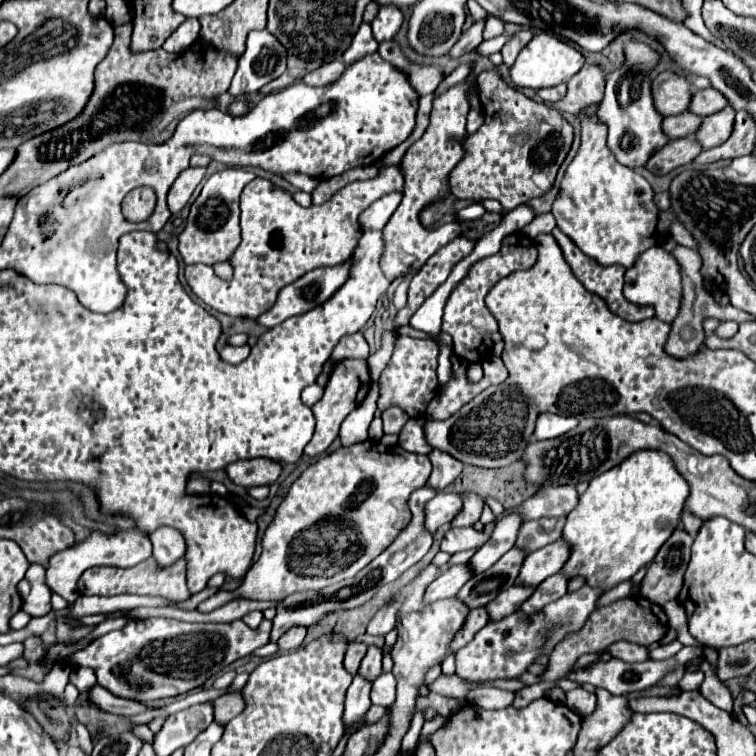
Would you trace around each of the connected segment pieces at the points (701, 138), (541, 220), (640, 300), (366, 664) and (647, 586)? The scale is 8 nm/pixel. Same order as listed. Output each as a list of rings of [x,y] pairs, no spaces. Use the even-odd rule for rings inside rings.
[[[725,106],[721,112],[703,118],[703,124],[695,132],[695,140],[701,144],[703,150],[723,144],[733,130],[733,118],[735,118],[735,110],[731,106]]]
[[[545,212],[545,214],[535,216],[535,218],[527,224],[527,226],[523,228],[523,234],[535,238],[537,234],[541,234],[541,232],[551,232],[553,228],[555,228],[555,218],[553,218],[551,212]]]
[[[647,248],[639,260],[625,272],[625,288],[623,294],[633,304],[649,304],[655,308],[655,316],[663,322],[673,322],[681,304],[681,276],[679,264],[673,260],[669,252],[663,248]]]
[[[369,646],[365,658],[361,660],[359,674],[363,674],[367,680],[375,680],[381,674],[381,656],[383,656],[383,650],[381,648]]]
[[[677,528],[673,536],[659,548],[655,560],[651,562],[647,576],[643,578],[641,596],[655,602],[665,604],[669,600],[675,600],[681,586],[683,586],[683,574],[689,564],[689,550],[691,550],[693,538]]]

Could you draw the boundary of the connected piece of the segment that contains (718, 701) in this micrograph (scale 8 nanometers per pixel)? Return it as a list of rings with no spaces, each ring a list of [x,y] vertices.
[[[701,656],[701,664],[699,664],[699,668],[705,672],[704,681],[699,689],[701,694],[718,708],[732,713],[734,700],[731,693],[718,677],[713,676],[711,666],[709,666],[709,662],[707,662],[705,656]]]

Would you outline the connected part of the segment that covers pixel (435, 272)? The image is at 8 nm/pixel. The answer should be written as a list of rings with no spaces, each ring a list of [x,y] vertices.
[[[461,234],[455,240],[451,240],[451,244],[445,244],[443,248],[439,248],[439,252],[435,252],[435,256],[431,256],[431,260],[423,264],[423,268],[411,280],[407,306],[396,314],[395,330],[409,324],[415,310],[425,302],[425,298],[429,298],[449,278],[455,264],[473,252],[475,244],[477,244],[475,240],[467,240],[467,236]]]

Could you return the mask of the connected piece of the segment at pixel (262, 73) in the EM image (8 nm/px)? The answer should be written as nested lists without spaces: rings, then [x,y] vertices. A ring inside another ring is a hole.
[[[255,30],[247,36],[247,50],[239,56],[229,94],[251,94],[285,72],[285,48],[267,30]]]

